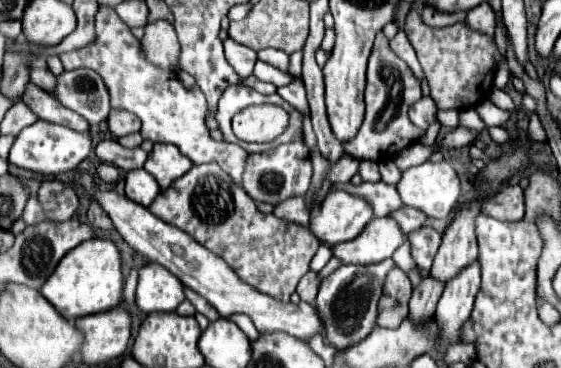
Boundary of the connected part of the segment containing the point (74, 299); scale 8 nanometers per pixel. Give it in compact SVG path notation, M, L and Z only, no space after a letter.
M92 238L82 242L78 248L70 250L60 262L58 268L50 274L50 280L40 288L42 296L58 310L62 318L74 322L80 316L106 312L116 308L122 302L122 268L120 268L120 252L112 240Z

